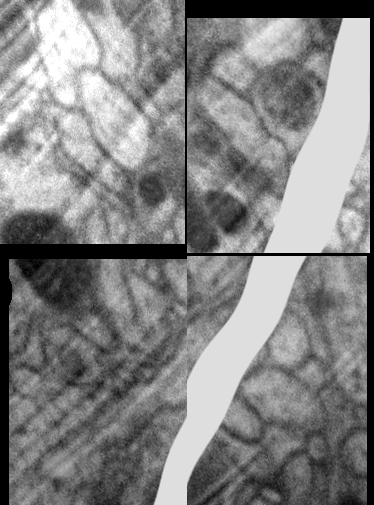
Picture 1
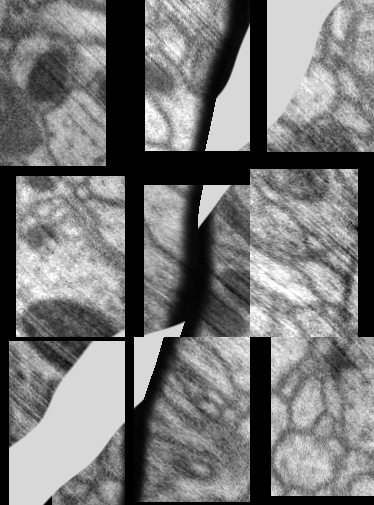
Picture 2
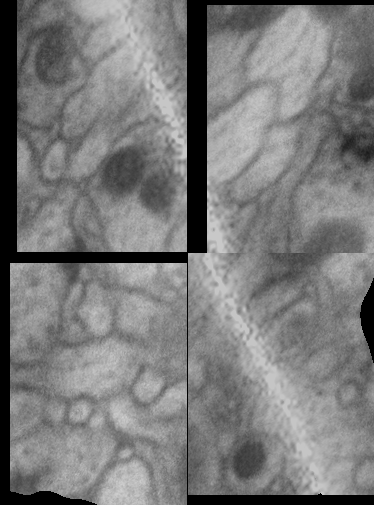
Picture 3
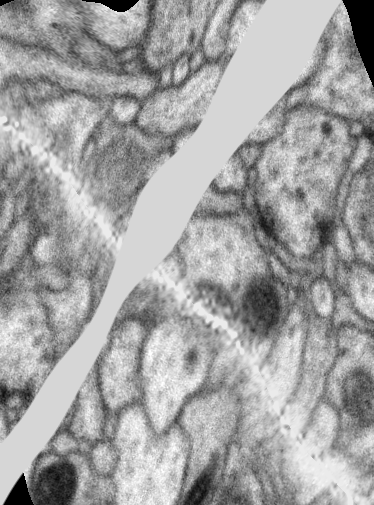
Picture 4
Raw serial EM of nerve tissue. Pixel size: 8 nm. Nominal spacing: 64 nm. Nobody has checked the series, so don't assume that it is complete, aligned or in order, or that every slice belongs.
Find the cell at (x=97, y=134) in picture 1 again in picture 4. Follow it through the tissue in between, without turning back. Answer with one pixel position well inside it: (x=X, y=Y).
(x=175, y=366)

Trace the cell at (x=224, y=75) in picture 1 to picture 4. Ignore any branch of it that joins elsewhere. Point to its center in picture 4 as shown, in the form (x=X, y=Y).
(x=324, y=427)

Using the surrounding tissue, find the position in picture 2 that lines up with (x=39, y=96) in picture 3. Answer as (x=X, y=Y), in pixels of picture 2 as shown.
(x=330, y=216)

